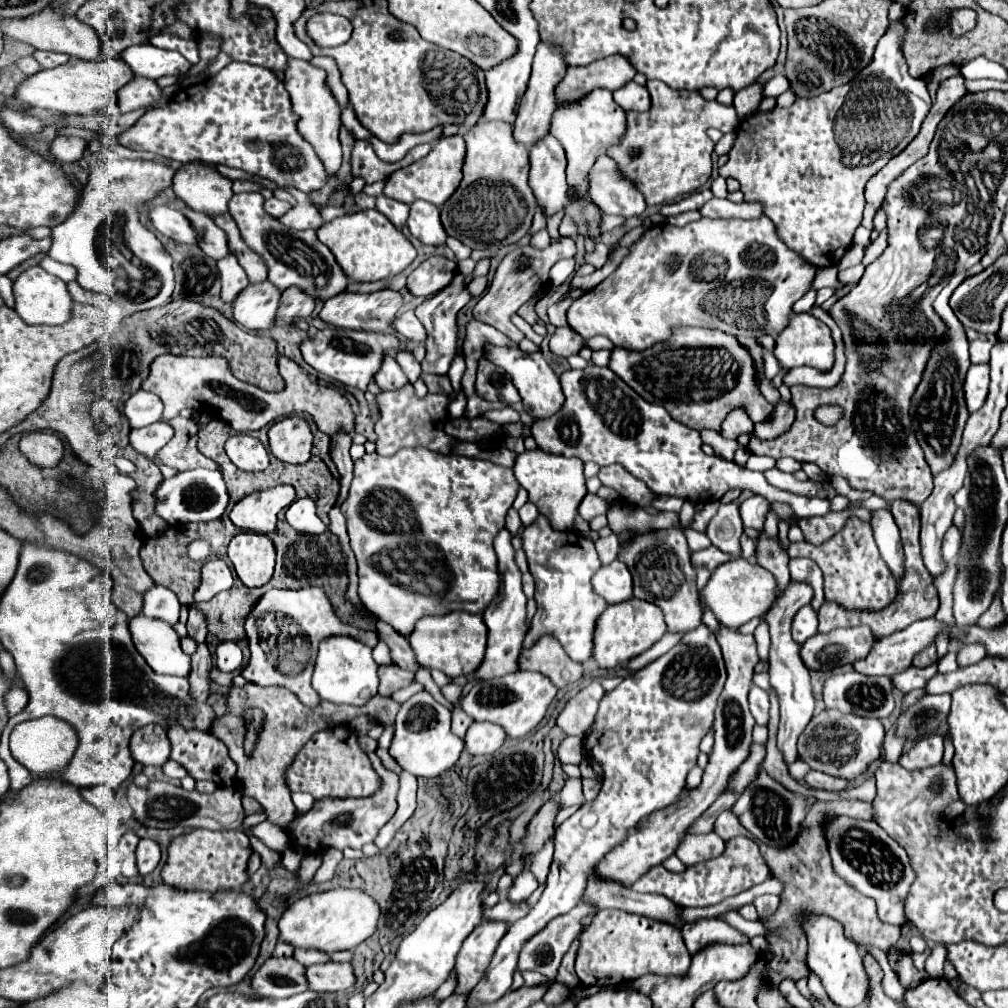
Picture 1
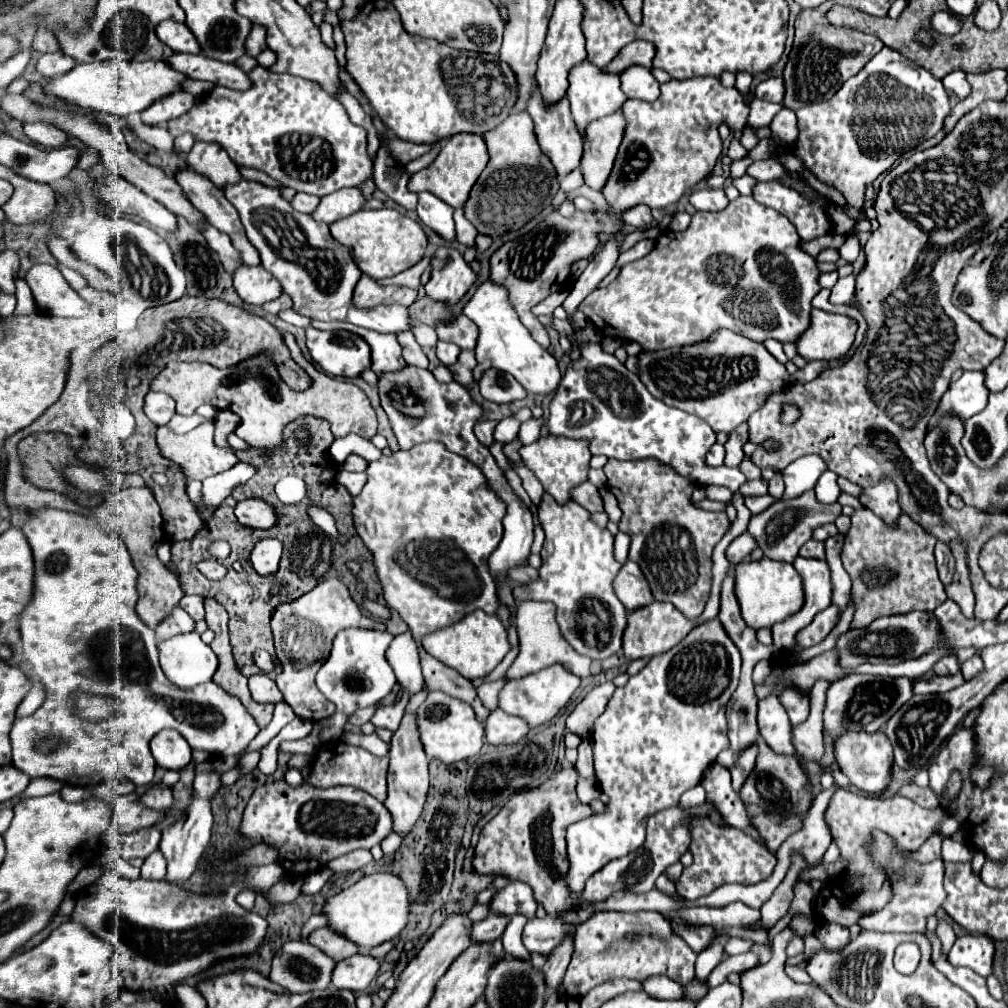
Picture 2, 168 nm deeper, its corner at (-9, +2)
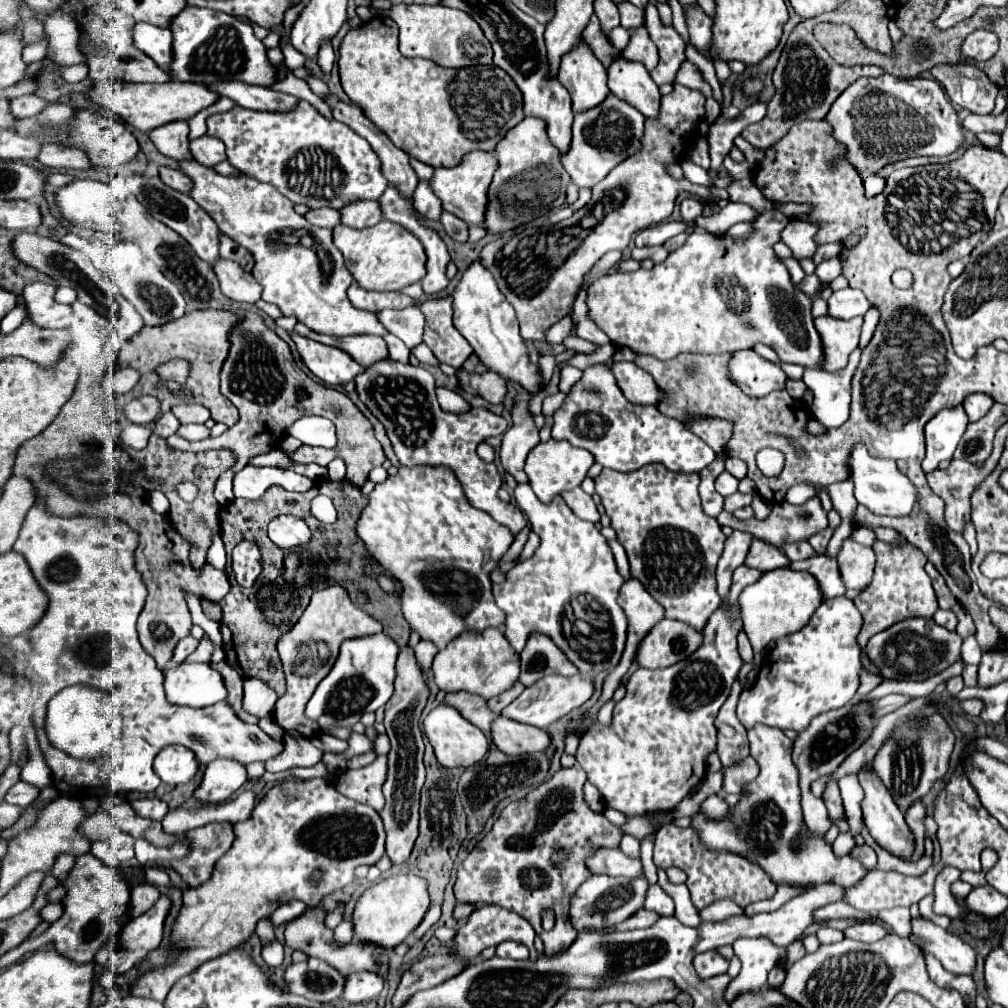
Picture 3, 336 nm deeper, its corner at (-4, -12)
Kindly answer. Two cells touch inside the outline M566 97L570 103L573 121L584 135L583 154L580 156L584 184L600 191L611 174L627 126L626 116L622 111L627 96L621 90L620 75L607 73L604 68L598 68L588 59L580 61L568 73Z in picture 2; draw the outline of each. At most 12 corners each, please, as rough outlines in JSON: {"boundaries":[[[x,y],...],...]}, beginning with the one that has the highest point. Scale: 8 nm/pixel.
{"boundaries":[[[588,59],[569,71],[566,97],[584,133],[627,100],[620,75]],[[622,108],[584,128],[580,171],[600,191],[627,126]]]}

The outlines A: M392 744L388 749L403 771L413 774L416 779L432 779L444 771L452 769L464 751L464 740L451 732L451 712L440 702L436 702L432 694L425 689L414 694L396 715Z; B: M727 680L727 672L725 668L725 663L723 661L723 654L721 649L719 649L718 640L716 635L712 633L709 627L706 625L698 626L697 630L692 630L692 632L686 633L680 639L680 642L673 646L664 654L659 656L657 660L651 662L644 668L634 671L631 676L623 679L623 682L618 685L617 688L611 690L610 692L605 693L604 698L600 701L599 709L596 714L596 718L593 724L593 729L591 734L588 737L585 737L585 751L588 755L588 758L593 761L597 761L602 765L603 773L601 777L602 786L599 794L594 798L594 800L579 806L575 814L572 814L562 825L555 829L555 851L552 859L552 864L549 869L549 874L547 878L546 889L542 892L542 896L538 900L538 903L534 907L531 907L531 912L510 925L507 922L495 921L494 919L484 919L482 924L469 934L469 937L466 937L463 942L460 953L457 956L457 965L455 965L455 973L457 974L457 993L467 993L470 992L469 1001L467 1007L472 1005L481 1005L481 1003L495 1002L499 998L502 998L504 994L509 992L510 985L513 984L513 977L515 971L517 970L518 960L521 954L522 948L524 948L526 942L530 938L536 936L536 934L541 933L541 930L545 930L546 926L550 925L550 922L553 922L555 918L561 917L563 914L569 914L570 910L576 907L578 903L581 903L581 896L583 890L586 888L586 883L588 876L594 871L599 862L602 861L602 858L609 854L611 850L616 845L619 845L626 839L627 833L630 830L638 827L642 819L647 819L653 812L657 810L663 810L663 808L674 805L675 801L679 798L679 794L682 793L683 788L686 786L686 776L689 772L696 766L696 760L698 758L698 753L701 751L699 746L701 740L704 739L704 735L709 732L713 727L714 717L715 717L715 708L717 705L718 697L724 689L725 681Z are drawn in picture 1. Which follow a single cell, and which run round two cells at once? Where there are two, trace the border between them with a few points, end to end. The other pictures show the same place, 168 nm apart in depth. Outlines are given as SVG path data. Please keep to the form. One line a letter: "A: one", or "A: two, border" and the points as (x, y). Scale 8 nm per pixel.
A: one
B: two, border (511, 925), (498, 942), (489, 963), (485, 967), (481, 980), (469, 991)

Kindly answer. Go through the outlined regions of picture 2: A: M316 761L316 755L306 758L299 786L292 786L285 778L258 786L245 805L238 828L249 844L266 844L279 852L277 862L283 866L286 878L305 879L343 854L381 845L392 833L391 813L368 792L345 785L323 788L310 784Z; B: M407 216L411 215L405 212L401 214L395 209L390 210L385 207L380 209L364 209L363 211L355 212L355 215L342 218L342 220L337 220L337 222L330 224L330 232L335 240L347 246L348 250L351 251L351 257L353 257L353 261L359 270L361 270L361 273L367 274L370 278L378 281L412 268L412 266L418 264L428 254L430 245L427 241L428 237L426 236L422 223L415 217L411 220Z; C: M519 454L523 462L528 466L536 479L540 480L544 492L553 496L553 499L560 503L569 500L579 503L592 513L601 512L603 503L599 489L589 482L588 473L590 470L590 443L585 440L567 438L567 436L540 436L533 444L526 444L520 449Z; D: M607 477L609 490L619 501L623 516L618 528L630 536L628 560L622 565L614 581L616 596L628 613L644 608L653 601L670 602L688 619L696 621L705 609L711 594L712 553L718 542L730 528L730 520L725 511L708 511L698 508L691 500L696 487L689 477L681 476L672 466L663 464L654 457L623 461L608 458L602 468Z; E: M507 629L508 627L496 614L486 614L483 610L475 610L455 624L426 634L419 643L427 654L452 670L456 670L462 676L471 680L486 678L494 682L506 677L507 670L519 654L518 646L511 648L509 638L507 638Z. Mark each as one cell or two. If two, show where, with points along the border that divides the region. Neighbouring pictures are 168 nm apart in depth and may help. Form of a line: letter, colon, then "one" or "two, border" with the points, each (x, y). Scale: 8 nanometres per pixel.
A: one
B: one
C: two, border (587, 480), (585, 479), (577, 484), (569, 492), (571, 499)
D: two, border (628, 560), (630, 559), (638, 565), (655, 600)
E: two, border (512, 648), (498, 663), (486, 677)

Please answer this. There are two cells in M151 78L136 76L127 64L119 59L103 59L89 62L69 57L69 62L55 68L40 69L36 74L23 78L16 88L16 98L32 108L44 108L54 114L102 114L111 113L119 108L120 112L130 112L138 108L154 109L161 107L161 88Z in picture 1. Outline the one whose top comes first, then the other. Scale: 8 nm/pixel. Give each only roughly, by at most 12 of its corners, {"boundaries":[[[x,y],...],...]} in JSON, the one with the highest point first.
{"boundaries":[[[69,57],[23,78],[16,98],[54,114],[117,109],[134,77],[119,59]],[[132,77],[117,92],[117,108],[161,107],[161,88],[151,78]]]}

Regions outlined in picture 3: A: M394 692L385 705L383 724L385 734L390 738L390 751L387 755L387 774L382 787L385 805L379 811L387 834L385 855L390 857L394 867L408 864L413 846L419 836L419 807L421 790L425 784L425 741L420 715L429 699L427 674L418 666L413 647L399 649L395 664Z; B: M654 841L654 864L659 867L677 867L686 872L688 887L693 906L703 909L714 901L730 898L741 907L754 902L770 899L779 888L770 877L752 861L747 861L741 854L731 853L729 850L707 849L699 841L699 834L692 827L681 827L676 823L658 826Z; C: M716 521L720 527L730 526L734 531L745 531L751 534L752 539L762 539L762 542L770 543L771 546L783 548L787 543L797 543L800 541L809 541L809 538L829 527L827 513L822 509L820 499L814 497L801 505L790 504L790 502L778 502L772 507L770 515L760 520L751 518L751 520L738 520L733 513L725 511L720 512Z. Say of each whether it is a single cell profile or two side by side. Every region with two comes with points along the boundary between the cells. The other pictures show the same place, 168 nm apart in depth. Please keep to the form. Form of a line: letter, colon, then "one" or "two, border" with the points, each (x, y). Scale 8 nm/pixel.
A: one
B: one
C: one

